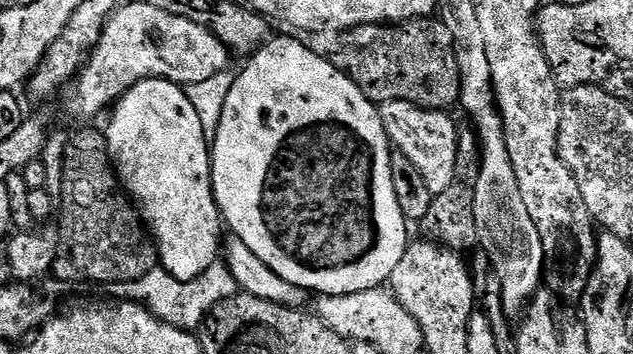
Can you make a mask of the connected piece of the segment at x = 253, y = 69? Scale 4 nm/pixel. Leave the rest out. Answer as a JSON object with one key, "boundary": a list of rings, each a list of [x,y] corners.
{"boundary":[[[277,36],[265,41],[261,45],[258,52],[253,53],[248,57],[245,69],[240,73],[239,71],[234,75],[233,85],[227,94],[227,102],[223,102],[223,114],[219,118],[219,130],[211,137],[211,159],[213,162],[213,192],[214,198],[217,200],[218,210],[220,212],[220,219],[223,221],[224,227],[228,229],[232,235],[239,237],[241,241],[246,244],[247,250],[251,250],[251,254],[255,254],[255,258],[259,258],[259,262],[267,262],[267,266],[271,266],[271,270],[275,270],[275,274],[279,274],[279,278],[283,278],[287,282],[291,282],[295,286],[304,288],[306,293],[320,294],[321,296],[346,296],[347,294],[355,294],[363,290],[371,290],[372,288],[382,287],[386,282],[392,281],[393,271],[395,266],[399,266],[399,258],[403,258],[403,254],[409,249],[411,237],[409,237],[410,225],[403,216],[403,211],[400,210],[399,199],[395,194],[395,182],[391,182],[391,158],[394,154],[394,149],[389,142],[389,135],[383,126],[383,118],[381,117],[381,110],[377,104],[370,101],[364,96],[363,90],[359,88],[352,81],[346,73],[337,69],[332,59],[320,56],[317,52],[312,52],[307,45],[301,40],[292,40],[289,36]]]}

